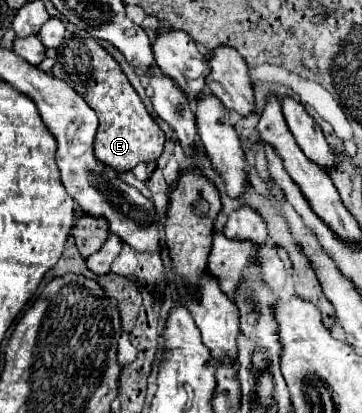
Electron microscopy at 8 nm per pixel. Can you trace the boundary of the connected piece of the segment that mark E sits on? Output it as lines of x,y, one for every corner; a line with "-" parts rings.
67,37
59,49
51,73
57,79
67,81
97,113
99,131
95,137
95,155
101,163
115,169
117,173
123,173
131,171
139,161
149,163
161,157
165,143
163,131
147,113
141,97
123,75
119,63
99,43
87,43
79,37

